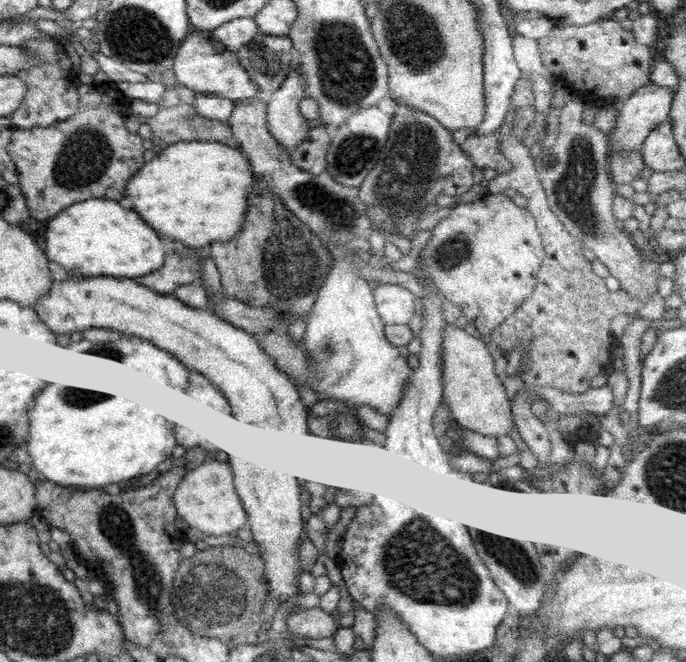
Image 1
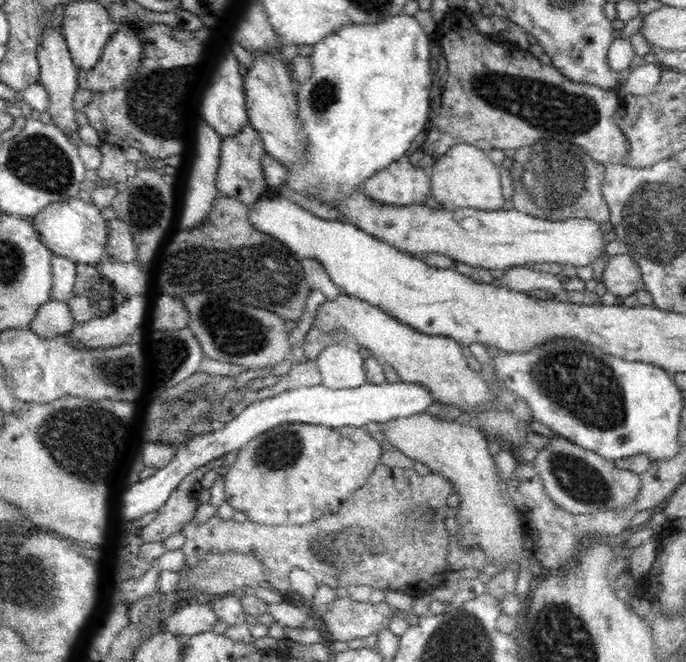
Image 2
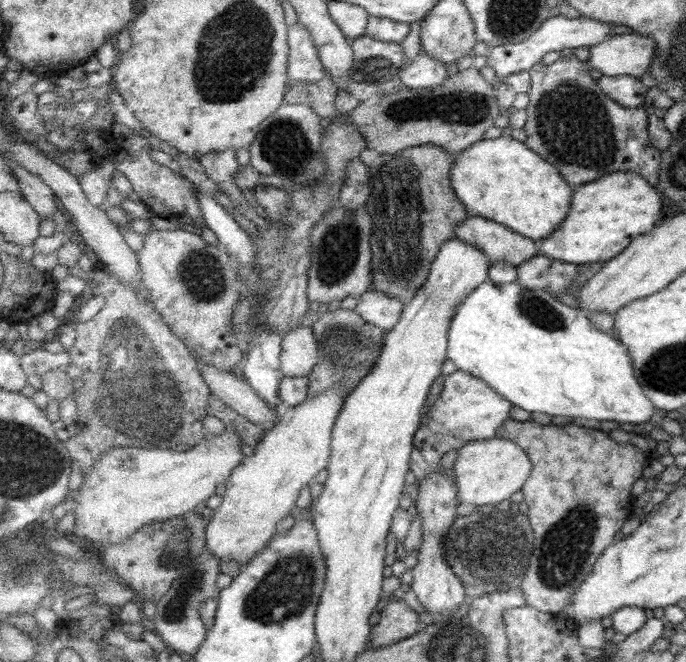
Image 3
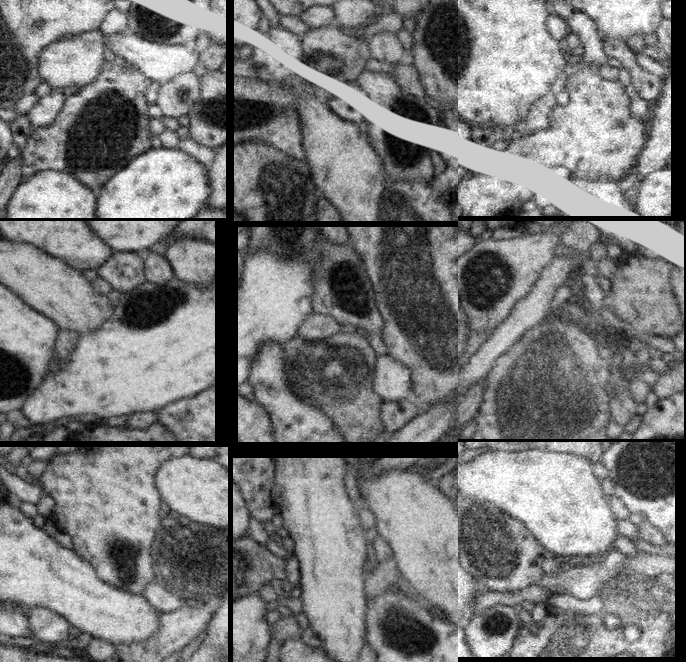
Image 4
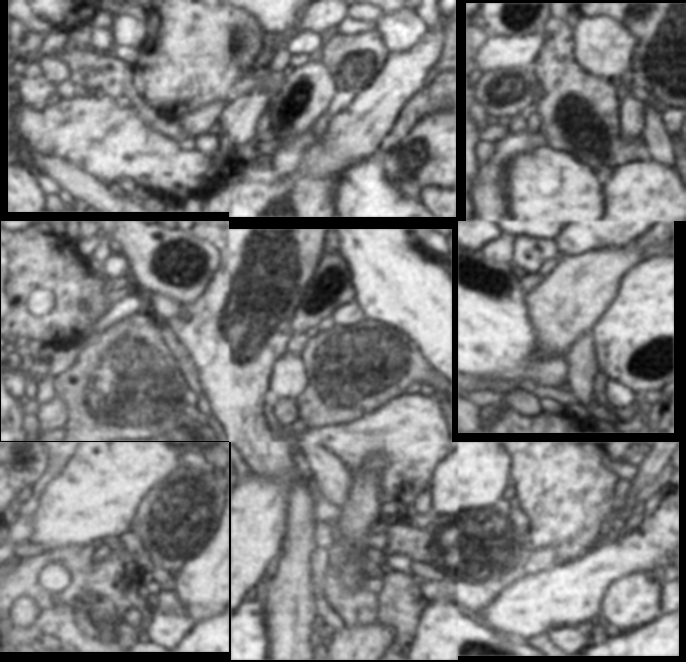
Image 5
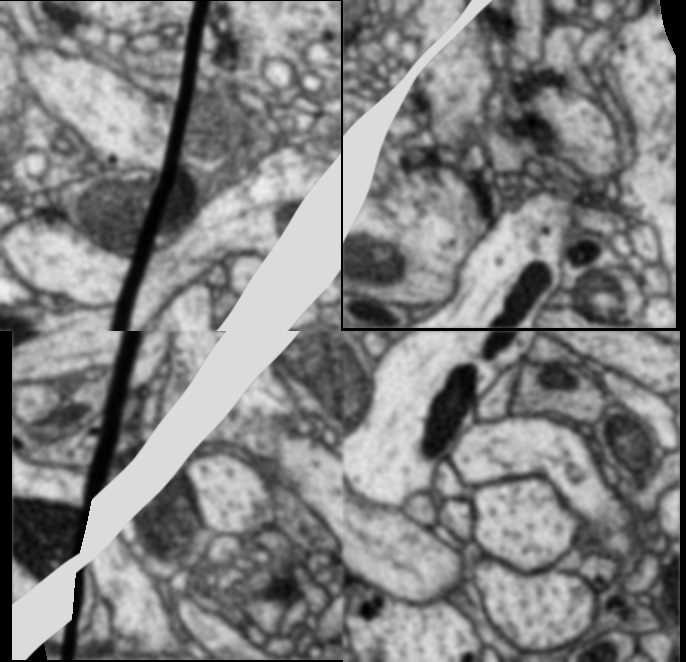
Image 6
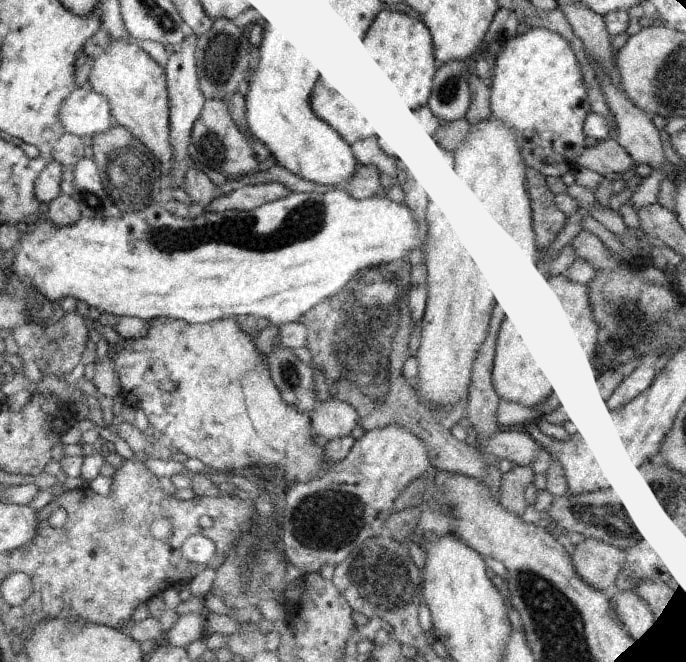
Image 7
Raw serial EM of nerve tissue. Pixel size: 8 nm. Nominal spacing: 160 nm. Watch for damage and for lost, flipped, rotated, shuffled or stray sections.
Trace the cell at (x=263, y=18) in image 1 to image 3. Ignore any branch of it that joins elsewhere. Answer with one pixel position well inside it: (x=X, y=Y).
(x=354, y=21)

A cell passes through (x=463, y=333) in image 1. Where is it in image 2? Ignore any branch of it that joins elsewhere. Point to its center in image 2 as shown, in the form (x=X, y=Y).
(x=458, y=450)

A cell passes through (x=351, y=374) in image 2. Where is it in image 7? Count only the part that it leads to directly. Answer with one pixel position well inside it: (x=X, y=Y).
(x=334, y=418)

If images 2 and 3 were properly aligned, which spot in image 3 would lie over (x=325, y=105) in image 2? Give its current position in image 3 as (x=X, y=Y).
(x=563, y=333)

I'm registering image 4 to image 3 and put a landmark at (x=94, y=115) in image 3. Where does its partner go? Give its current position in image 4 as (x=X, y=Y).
(x=580, y=100)

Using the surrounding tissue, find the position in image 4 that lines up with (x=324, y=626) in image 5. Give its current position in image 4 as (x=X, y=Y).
(x=361, y=657)

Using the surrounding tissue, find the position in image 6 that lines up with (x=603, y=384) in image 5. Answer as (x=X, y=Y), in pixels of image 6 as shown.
(x=344, y=619)

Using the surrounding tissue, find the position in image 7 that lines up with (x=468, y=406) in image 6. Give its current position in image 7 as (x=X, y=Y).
(x=299, y=204)

